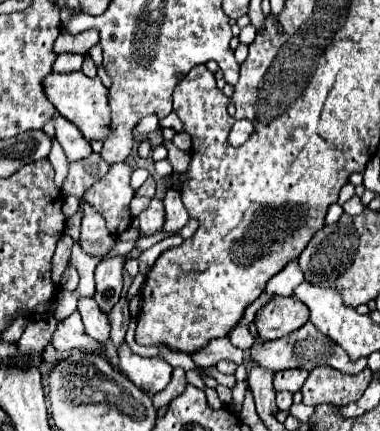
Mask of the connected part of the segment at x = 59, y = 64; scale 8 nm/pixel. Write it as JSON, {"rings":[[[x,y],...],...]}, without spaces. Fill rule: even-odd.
{"rings":[[[61,53],[55,59],[55,63],[53,63],[53,71],[55,73],[73,73],[73,71],[79,71],[83,59],[85,59],[85,55],[79,55],[79,53]]]}

